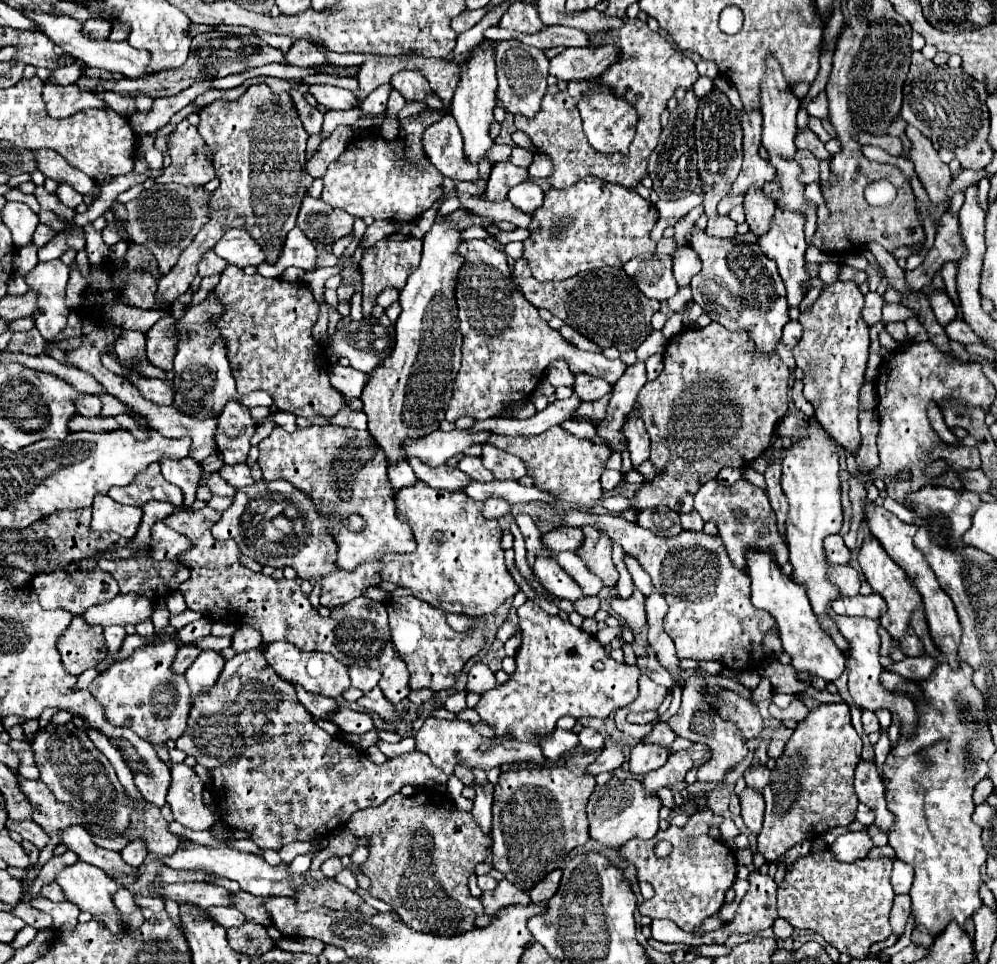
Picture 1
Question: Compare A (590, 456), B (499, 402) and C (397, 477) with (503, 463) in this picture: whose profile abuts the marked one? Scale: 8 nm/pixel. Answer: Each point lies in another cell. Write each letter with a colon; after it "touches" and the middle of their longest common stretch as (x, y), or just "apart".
A: touches (511, 454)
B: apart
C: apart

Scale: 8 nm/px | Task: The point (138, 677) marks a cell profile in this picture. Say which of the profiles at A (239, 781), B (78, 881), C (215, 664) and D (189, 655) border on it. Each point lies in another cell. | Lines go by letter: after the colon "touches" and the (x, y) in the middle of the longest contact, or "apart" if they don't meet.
A: touches (186, 721)
B: apart
C: touches (189, 686)
D: touches (173, 663)

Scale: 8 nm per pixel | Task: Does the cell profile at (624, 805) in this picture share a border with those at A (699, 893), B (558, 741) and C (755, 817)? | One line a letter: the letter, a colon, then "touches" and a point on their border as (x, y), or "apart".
A: touches (639, 838)
B: apart
C: apart

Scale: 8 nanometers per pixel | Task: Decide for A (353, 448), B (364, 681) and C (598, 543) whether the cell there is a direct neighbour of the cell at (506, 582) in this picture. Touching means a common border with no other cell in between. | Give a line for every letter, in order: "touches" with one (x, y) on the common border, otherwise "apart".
A: touches (409, 528)
B: apart
C: apart

